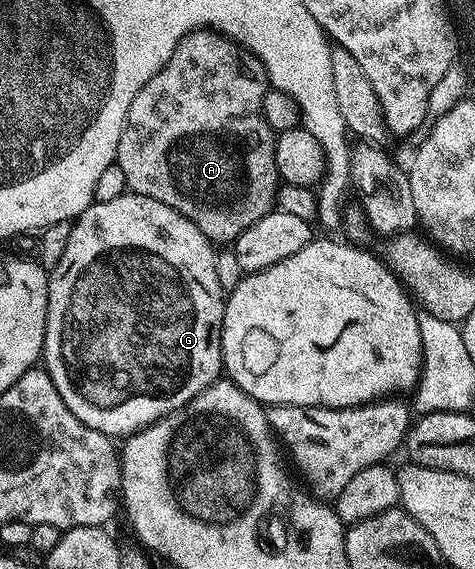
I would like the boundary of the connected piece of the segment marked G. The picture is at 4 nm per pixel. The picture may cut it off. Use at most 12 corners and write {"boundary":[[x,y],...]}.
{"boundary":[[132,193],[72,220],[43,367],[128,437],[222,374],[218,252]]}

